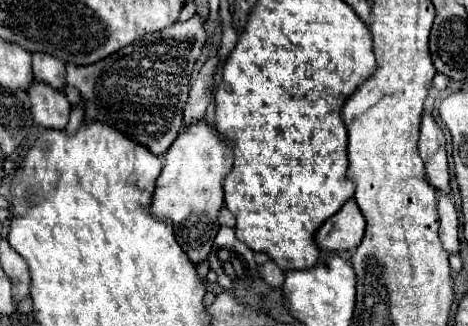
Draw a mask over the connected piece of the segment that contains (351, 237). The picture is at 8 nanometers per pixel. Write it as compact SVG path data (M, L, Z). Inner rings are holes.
M349 199L329 221L317 231L317 243L321 249L329 251L349 251L355 249L365 233L365 219L355 203Z

